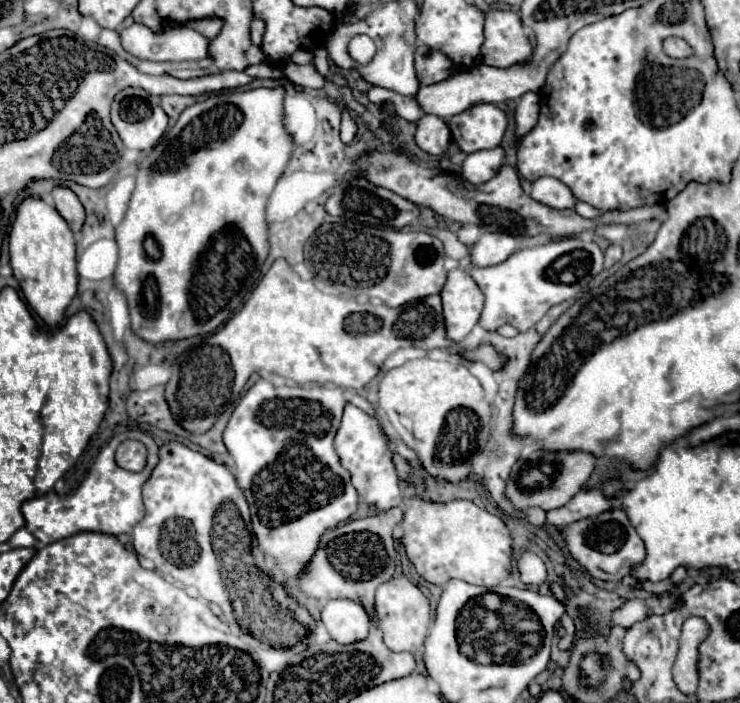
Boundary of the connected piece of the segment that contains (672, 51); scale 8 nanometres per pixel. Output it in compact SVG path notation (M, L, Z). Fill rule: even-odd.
M666 39L662 45L664 45L664 53L666 53L668 57L688 57L688 55L692 55L692 49L688 47L686 41Z

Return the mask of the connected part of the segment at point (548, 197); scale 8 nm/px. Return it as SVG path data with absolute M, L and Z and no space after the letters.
M542 177L542 179L534 181L530 197L548 207L554 207L554 209L574 209L574 205L576 205L574 193L570 193L570 189L554 177Z

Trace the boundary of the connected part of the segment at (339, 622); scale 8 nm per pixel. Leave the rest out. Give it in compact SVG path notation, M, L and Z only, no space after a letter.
M334 599L322 609L322 623L336 643L350 645L368 637L370 619L362 605L348 599Z

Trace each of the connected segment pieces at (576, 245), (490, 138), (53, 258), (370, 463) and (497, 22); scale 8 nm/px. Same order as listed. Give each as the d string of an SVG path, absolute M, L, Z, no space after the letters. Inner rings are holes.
M564 239L540 247L526 247L498 265L486 269L468 269L486 297L480 325L486 331L496 331L500 325L508 323L518 331L526 331L534 327L550 307L578 297L588 287L590 279L602 269L602 249L594 241L582 239Z
M478 103L464 113L452 115L450 129L462 151L474 153L500 145L508 127L506 113L492 103Z
M24 199L16 213L8 241L10 265L28 305L48 327L56 327L64 319L78 287L74 233L48 201Z
M346 405L342 423L334 437L334 445L340 457L340 463L342 467L350 471L352 485L354 489L358 489L358 495L362 497L362 501L366 501L368 505L374 505L378 511L388 511L392 507L402 505L402 491L398 485L398 475L396 475L392 455L388 451L386 439L382 437L376 417L366 415L362 409L354 405Z
M490 9L486 13L486 23L488 27L484 27L484 35L486 35L486 41L482 45L482 59L486 65L492 65L492 67L510 67L514 63L520 63L520 61L526 61L532 53L532 45L524 33L524 25L522 25L522 19L518 17L516 11L512 9Z

